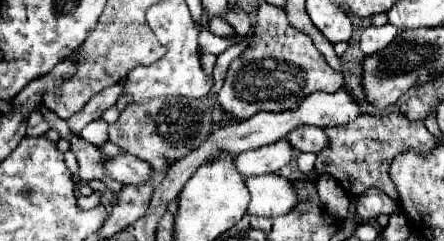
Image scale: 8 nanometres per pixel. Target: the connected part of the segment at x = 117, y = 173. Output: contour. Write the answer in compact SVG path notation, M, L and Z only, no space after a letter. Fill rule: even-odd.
M122 153L114 159L106 159L106 171L110 177L124 185L144 185L152 177L152 167L134 155Z

